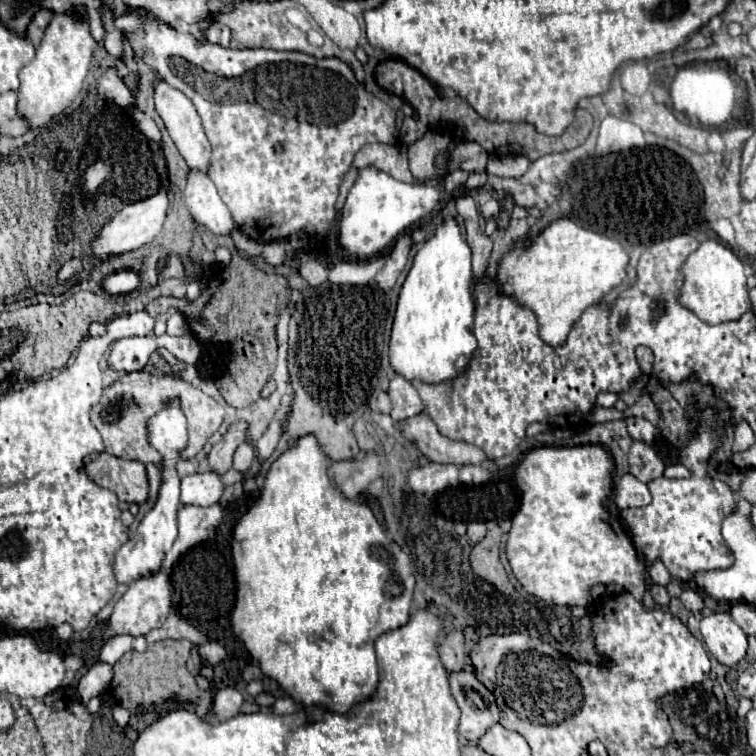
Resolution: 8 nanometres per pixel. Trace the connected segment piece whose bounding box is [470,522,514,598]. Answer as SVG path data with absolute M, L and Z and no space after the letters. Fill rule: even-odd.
M488 522L486 538L472 548L470 566L478 578L486 580L488 584L492 584L498 592L502 592L508 598L508 596L512 596L514 588L512 588L512 584L504 572L504 566L500 564L500 558L498 558L500 538L502 538L500 526L496 522Z

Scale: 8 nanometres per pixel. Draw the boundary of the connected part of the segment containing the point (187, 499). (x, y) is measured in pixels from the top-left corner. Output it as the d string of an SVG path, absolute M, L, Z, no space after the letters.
M218 472L192 474L182 480L182 504L212 506L220 502L224 494L224 476Z

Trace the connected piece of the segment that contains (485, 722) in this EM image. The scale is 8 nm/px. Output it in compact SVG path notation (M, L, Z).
M448 672L450 692L462 712L458 732L470 740L478 738L498 722L498 706L494 694L474 676L474 672Z

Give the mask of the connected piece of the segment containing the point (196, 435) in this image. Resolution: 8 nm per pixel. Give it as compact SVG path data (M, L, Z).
M130 372L122 374L114 384L104 388L102 400L92 408L90 418L96 430L102 434L106 452L124 460L140 460L144 464L160 464L162 456L150 446L148 422L170 402L178 402L188 420L188 446L182 450L184 460L192 460L208 442L208 438L220 428L224 418L224 408L206 396L200 388L178 378L176 374L150 374L150 372Z

